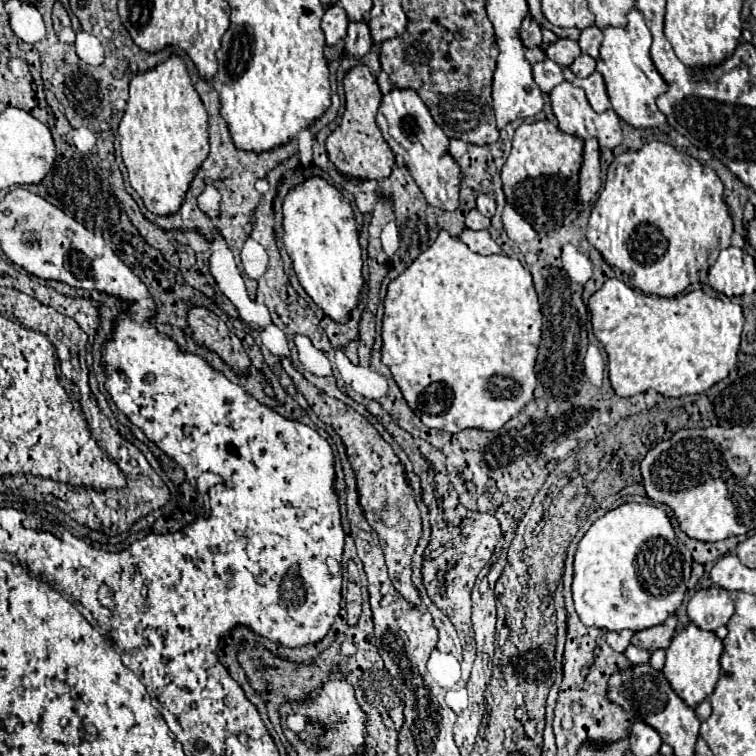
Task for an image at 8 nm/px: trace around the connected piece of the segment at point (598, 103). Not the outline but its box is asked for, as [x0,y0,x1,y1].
[563,67,610,113]

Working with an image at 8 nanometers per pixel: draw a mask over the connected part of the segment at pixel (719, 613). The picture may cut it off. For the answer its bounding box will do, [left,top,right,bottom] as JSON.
[688,587,734,631]

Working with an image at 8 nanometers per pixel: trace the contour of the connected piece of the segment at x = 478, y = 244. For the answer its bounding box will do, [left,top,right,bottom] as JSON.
[460,229,502,255]

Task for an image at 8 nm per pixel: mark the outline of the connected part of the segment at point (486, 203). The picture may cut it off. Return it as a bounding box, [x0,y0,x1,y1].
[476,195,496,217]

